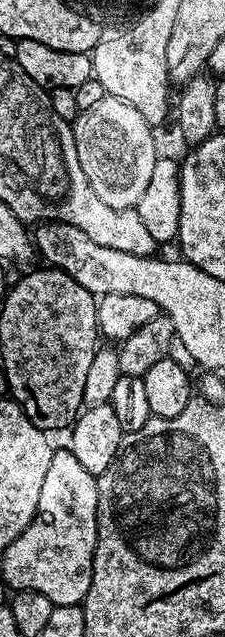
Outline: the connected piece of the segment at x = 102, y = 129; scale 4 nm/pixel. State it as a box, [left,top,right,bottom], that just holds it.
[72,95,158,209]

